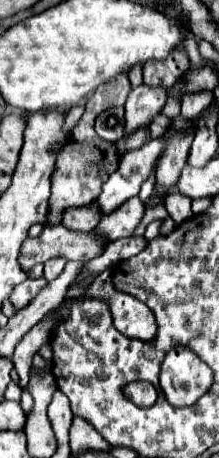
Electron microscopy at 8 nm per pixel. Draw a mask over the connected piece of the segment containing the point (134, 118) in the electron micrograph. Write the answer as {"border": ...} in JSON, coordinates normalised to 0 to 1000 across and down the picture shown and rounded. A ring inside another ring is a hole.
{"border":[[[635,188],[589,201],[589,214],[571,223],[571,293],[607,293],[626,284],[680,279],[689,262],[735,249],[744,231],[763,223],[763,205],[744,192],[671,192]]]}

